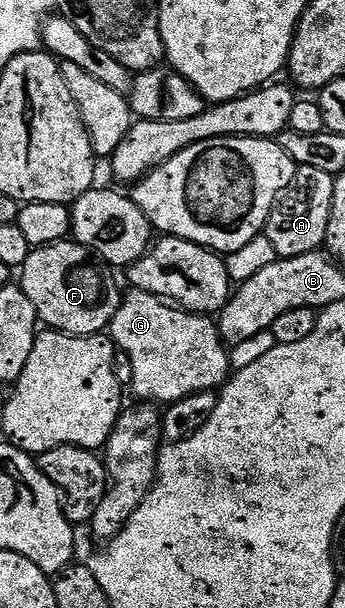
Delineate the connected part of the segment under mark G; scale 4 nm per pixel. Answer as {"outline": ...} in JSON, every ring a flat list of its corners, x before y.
{"outline":[[132,291,121,300,118,311,114,315,110,326,110,336,119,352,124,353,128,356,128,365,132,368,132,389,134,392,140,396,139,400,144,403,159,403,161,406,167,407,174,404,178,399,183,397,189,397,195,393,211,393,213,391,219,390,223,386,224,382,228,380,230,376,230,366,229,366,229,346,226,344,223,337,220,336,220,331,217,322,213,320,211,316,201,315,198,313,190,313,186,309,179,307,173,307,169,302,150,295,149,293,142,293,139,291]]}

